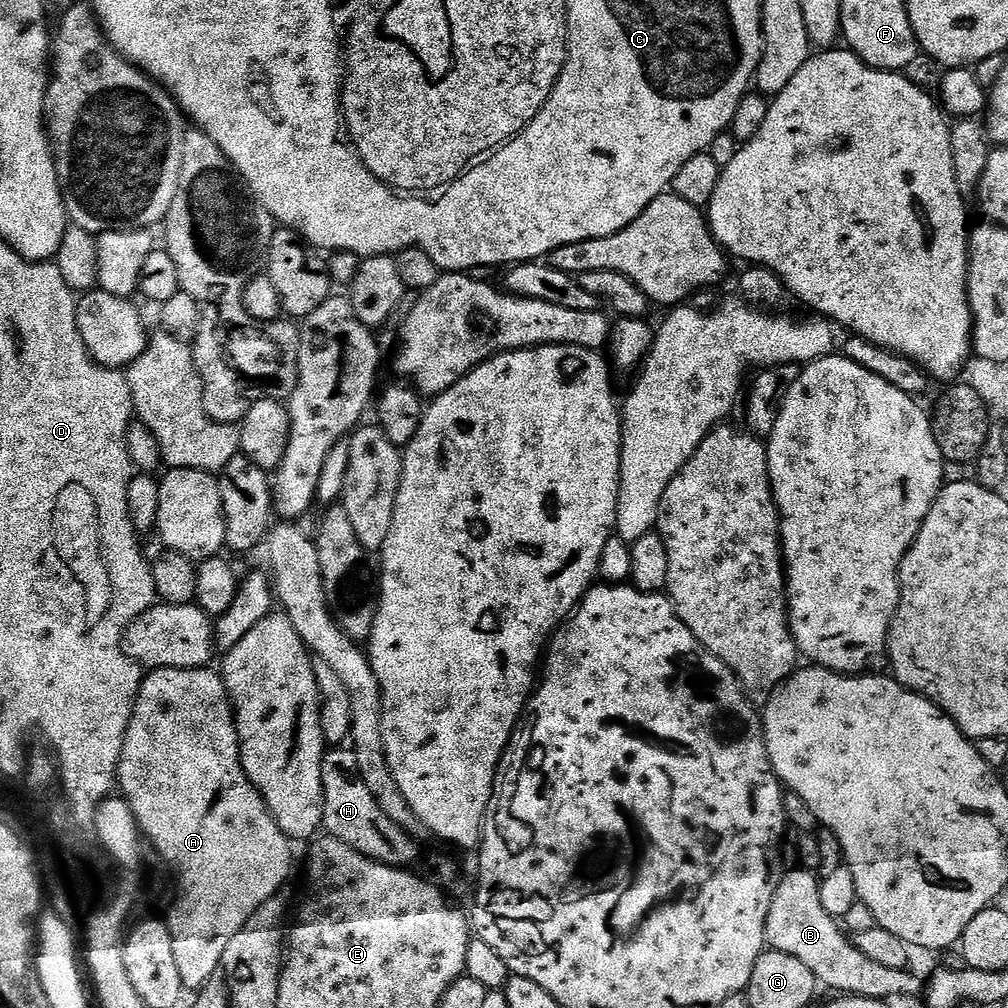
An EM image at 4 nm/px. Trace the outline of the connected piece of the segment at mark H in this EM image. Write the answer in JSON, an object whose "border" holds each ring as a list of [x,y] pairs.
{"border":[[[332,746],[325,751],[322,762],[322,790],[324,791],[322,828],[331,839],[346,842],[346,846],[358,850],[380,864],[412,866],[408,864],[416,860],[417,841],[390,818],[386,818],[382,806],[374,802],[374,794],[366,790],[366,782],[362,782],[358,774],[358,762],[354,762],[351,747]]]}

